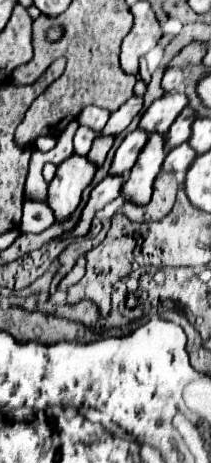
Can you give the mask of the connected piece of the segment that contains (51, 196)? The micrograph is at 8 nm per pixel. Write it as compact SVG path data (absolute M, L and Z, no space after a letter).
M71 155L57 167L57 175L49 183L47 205L55 215L55 223L61 223L73 215L81 201L83 189L91 183L95 175L95 167L87 161L87 157Z

